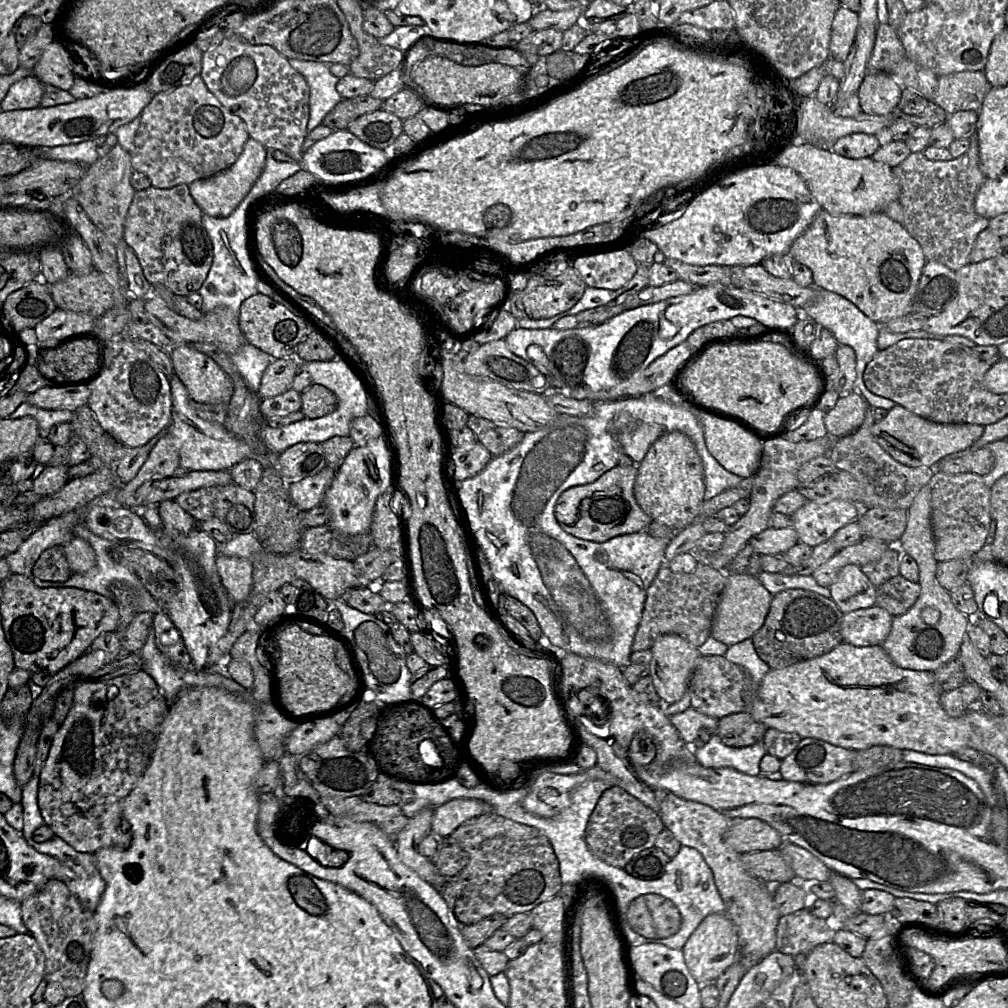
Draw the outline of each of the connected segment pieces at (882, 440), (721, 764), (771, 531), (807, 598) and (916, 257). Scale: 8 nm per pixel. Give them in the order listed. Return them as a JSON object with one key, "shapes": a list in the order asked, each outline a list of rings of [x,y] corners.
{"shapes":[[[[896,404],[880,421],[875,421],[871,434],[874,440],[896,461],[909,467],[936,467],[947,455],[969,448],[983,434],[984,426],[972,423],[936,423]]],[[[716,733],[701,748],[693,748],[698,763],[706,768],[733,768],[747,775],[760,775],[760,761],[767,753],[763,740],[742,748],[725,745]]],[[[768,527],[753,536],[748,543],[759,555],[770,555],[784,554],[798,542],[798,535],[793,527]]],[[[803,589],[781,591],[773,595],[763,625],[751,637],[755,651],[771,669],[824,655],[843,642],[843,615],[832,598]]],[[[822,209],[792,243],[788,256],[812,271],[815,288],[845,297],[881,326],[911,312],[926,263],[920,244],[883,212],[835,216]]]]}

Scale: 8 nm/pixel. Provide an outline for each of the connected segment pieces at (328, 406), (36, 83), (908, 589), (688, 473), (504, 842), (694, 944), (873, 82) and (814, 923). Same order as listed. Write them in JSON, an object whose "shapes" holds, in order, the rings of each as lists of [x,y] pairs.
{"shapes":[[[[314,383],[301,393],[301,401],[301,412],[310,419],[331,414],[338,406],[335,393],[323,385]]],[[[33,73],[15,82],[1,102],[2,111],[39,107],[44,85]]],[[[897,575],[877,587],[876,592],[876,605],[892,616],[898,616],[915,604],[921,593],[921,586],[918,582],[911,582],[902,575]]],[[[673,431],[659,437],[637,465],[634,497],[652,522],[664,524],[673,531],[683,530],[700,518],[704,494],[702,460],[693,442],[682,432]]],[[[491,812],[467,820],[449,837],[468,853],[469,862],[458,875],[445,879],[436,888],[459,923],[475,924],[492,914],[510,917],[517,913],[529,913],[538,904],[559,894],[562,886],[559,863],[549,839],[538,829]]],[[[711,913],[690,935],[682,952],[689,972],[700,985],[715,983],[739,957],[739,937],[736,927],[726,913]]],[[[867,73],[857,95],[863,113],[869,115],[890,116],[898,105],[901,84],[887,73]]],[[[803,908],[781,916],[776,927],[775,950],[795,956],[808,954],[816,946],[833,942],[836,925]]]]}

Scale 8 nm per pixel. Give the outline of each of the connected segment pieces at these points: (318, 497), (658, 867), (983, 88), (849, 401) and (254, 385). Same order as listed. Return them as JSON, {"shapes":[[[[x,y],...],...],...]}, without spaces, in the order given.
{"shapes":[[[[325,466],[317,474],[297,482],[287,482],[292,501],[301,511],[307,511],[322,503],[326,490],[336,475],[336,469]]],[[[653,846],[631,858],[624,870],[642,880],[655,880],[661,877],[671,859],[659,848]]],[[[964,71],[938,77],[932,102],[948,115],[959,111],[978,111],[991,90],[983,71]]],[[[857,391],[839,397],[835,406],[825,414],[828,435],[834,439],[856,431],[863,423],[869,405]]],[[[248,342],[236,353],[228,356],[230,356],[248,388],[258,393],[262,375],[273,358]]]]}

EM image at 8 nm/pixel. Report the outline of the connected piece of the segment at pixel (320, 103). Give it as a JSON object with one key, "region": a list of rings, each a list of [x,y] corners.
{"region":[[[297,59],[288,61],[290,66],[305,78],[310,89],[307,124],[307,132],[310,133],[322,124],[325,115],[342,100],[336,90],[339,78],[330,72],[329,67],[332,64]]]}

